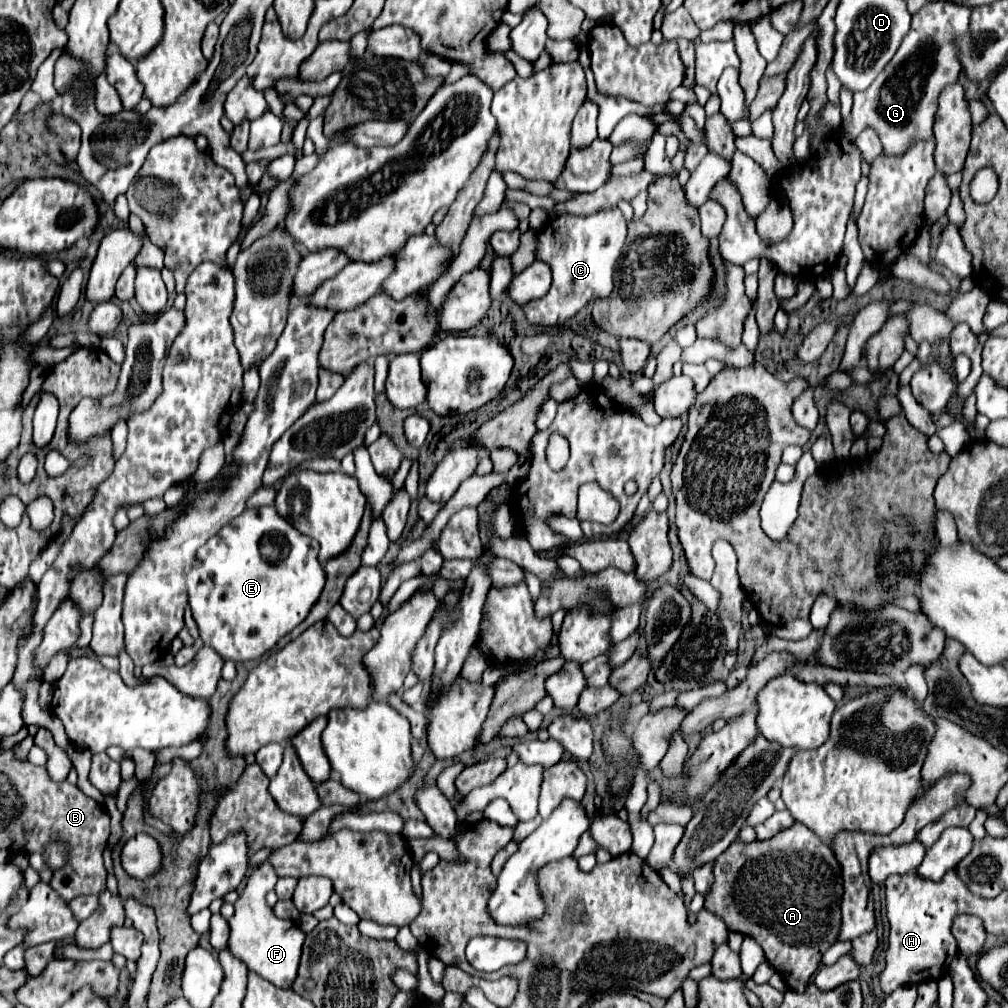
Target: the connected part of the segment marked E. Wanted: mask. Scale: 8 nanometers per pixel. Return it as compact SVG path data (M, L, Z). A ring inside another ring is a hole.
M275 507L245 509L239 517L227 523L215 537L197 549L195 563L187 577L189 607L199 627L203 645L215 649L223 659L231 661L253 661L271 651L277 641L293 631L317 603L323 593L327 575L319 563L319 543L299 533L289 521L283 521ZM273 533L273 561L265 559L261 545L265 535Z

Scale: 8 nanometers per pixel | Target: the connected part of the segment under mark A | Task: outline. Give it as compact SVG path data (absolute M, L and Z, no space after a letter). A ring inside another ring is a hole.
M795 823L791 827L797 829L783 829L767 841L743 843L737 839L727 853L721 853L713 865L715 883L705 897L705 909L721 917L729 931L753 937L763 947L769 965L783 975L787 987L803 991L821 963L821 955L835 943L835 935L839 933L843 879L831 847L807 825ZM787 853L801 855L799 863L789 863ZM805 857L809 857L809 861ZM797 877L803 877L801 881L817 879L817 891L827 887L827 903L817 897L817 891L809 895L807 881L799 883Z

